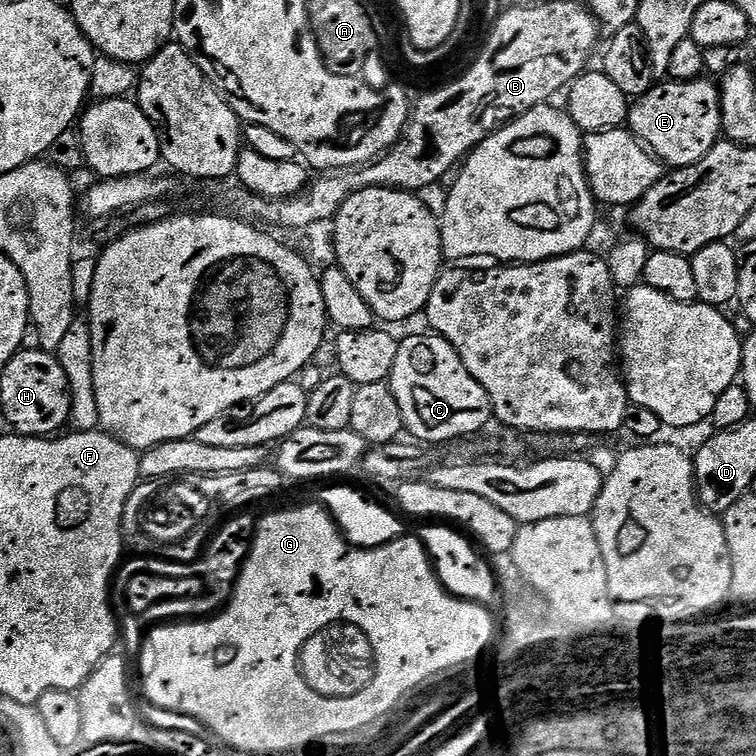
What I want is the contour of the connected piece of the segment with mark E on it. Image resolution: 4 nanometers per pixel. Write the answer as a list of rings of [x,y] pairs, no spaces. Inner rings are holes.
[[[708,78],[669,79],[667,82],[653,83],[649,91],[629,107],[627,127],[669,169],[694,166],[694,162],[712,153],[715,144],[721,143],[723,114],[720,89]]]

